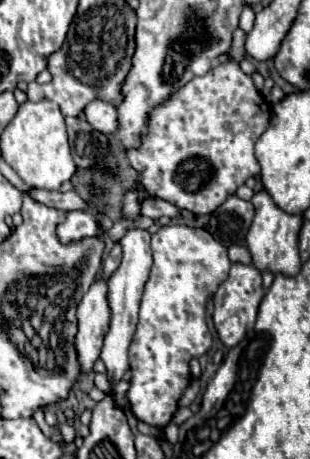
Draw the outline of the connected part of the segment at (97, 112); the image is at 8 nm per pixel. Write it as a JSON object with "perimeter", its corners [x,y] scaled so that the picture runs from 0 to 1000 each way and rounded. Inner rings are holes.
{"perimeter":[[[300,218],[274,231],[274,257],[281,266],[332,292],[358,292],[377,279],[377,240],[365,227],[345,227],[339,218]]]}

